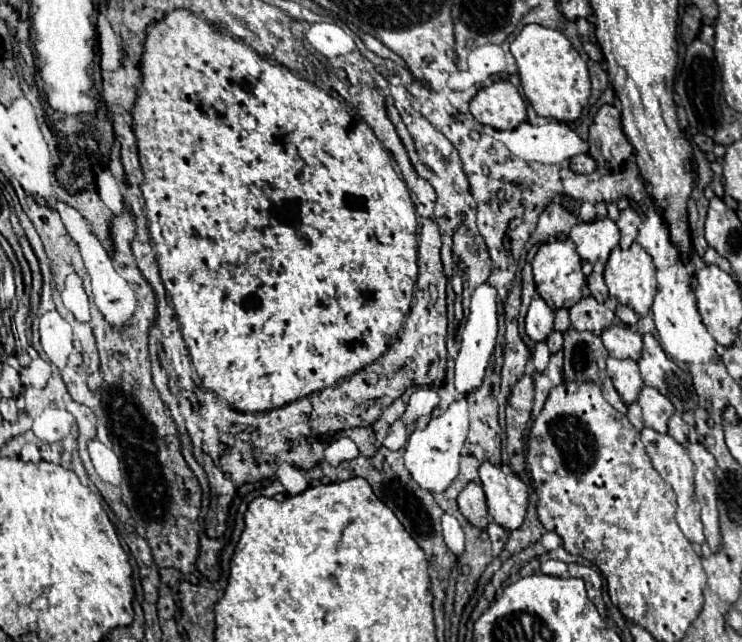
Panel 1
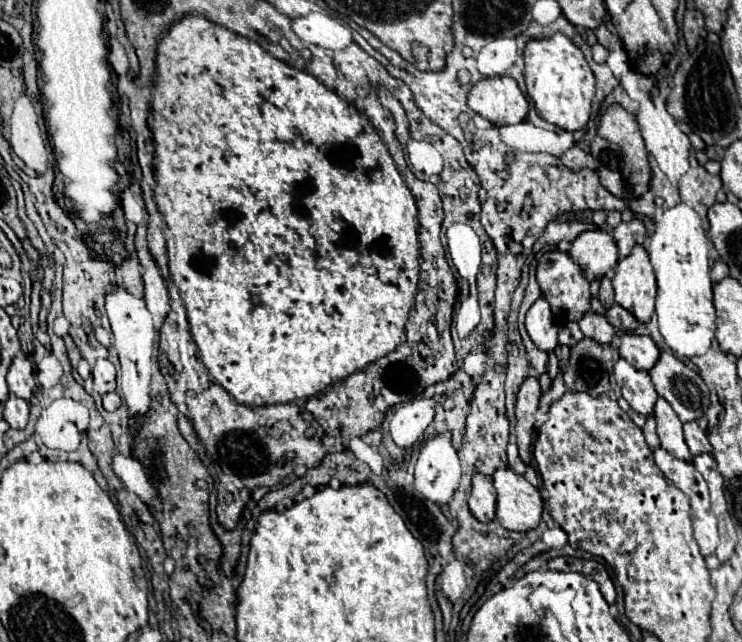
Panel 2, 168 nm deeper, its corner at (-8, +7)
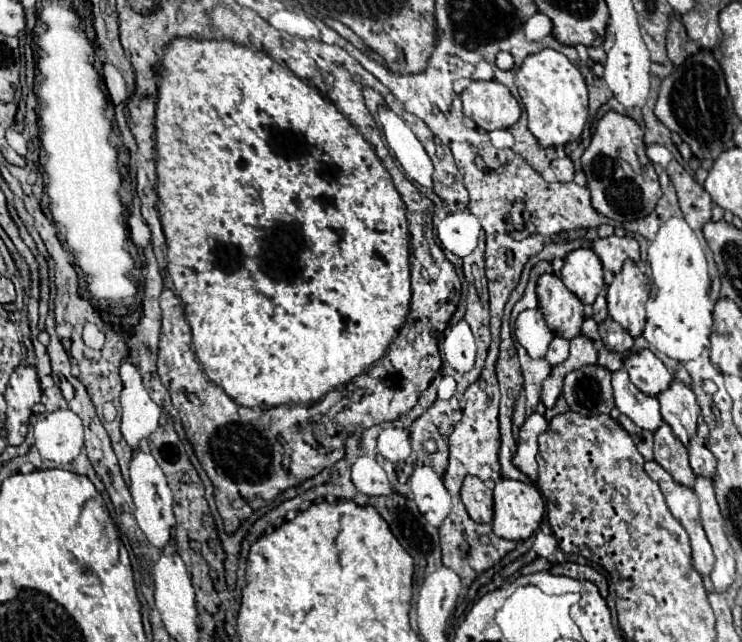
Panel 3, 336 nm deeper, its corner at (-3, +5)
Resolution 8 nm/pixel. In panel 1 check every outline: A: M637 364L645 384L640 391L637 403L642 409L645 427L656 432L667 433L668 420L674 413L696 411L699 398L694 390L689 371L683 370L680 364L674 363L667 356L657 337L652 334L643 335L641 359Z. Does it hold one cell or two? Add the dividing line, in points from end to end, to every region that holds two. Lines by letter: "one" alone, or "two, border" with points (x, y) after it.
A: two, border (644, 385), (655, 387), (670, 402), (675, 412)

